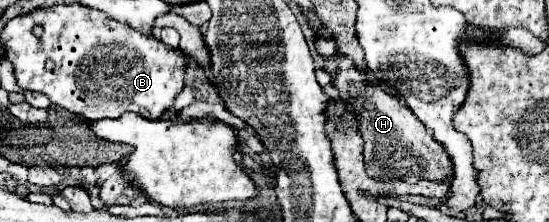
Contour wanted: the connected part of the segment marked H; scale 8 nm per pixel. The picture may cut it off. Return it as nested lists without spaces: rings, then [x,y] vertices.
[[[344,59],[334,77],[334,85],[340,91],[340,99],[348,103],[350,111],[358,115],[360,131],[364,137],[364,163],[366,173],[374,179],[404,179],[408,183],[416,183],[420,179],[430,181],[448,181],[454,179],[454,163],[446,149],[434,141],[434,137],[426,131],[420,119],[394,95],[382,91],[376,85],[366,83],[360,71]]]

